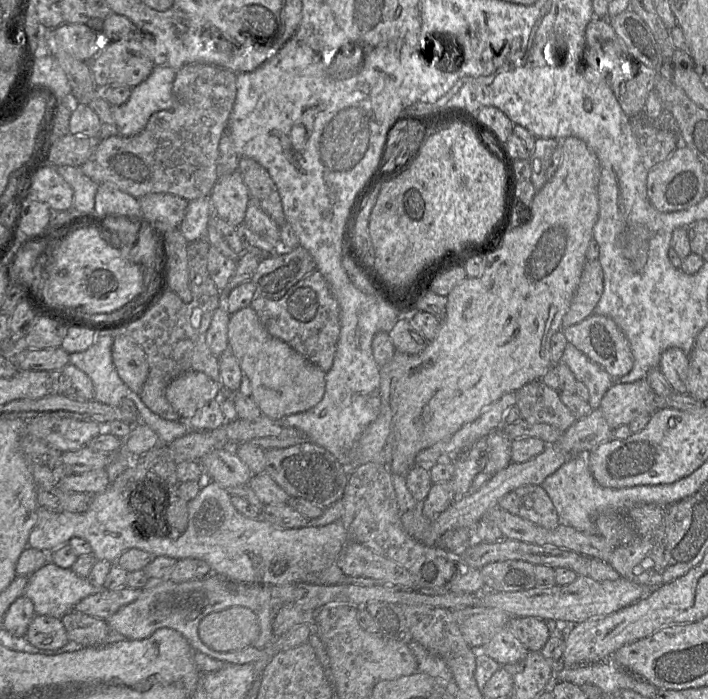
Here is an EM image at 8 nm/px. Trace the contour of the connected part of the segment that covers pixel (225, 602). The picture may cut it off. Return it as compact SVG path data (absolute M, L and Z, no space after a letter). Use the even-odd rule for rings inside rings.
M212 572L207 576L179 583L165 578L151 582L141 590L135 601L120 608L106 621L110 629L114 629L126 639L145 639L158 629L172 628L187 639L193 651L199 651L225 663L247 664L261 658L262 650L274 641L272 630L274 608L272 608L270 586L269 584L230 582ZM232 606L243 606L255 613L260 625L258 638L249 646L232 652L210 649L199 638L198 625L200 621L212 612Z

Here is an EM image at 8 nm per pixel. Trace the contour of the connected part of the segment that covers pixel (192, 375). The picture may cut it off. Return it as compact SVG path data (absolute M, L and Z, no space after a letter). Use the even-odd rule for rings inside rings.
M187 372L175 378L166 388L166 398L182 421L222 395L222 385L202 372Z

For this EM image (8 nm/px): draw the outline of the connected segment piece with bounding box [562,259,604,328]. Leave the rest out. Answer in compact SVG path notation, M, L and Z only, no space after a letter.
M599 259L586 260L569 310L562 319L562 328L580 323L594 313L603 287L603 269Z

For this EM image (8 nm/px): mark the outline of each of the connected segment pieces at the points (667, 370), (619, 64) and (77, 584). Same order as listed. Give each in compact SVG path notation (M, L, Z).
M680 348L666 349L659 362L659 369L675 392L687 394L689 355Z
M588 46L584 49L582 64L604 75L629 118L644 115L647 95L654 89L655 70L630 56L607 56Z
M50 560L28 576L23 595L34 604L35 615L61 619L74 610L82 599L99 592L102 587L91 585L70 568L61 568Z

